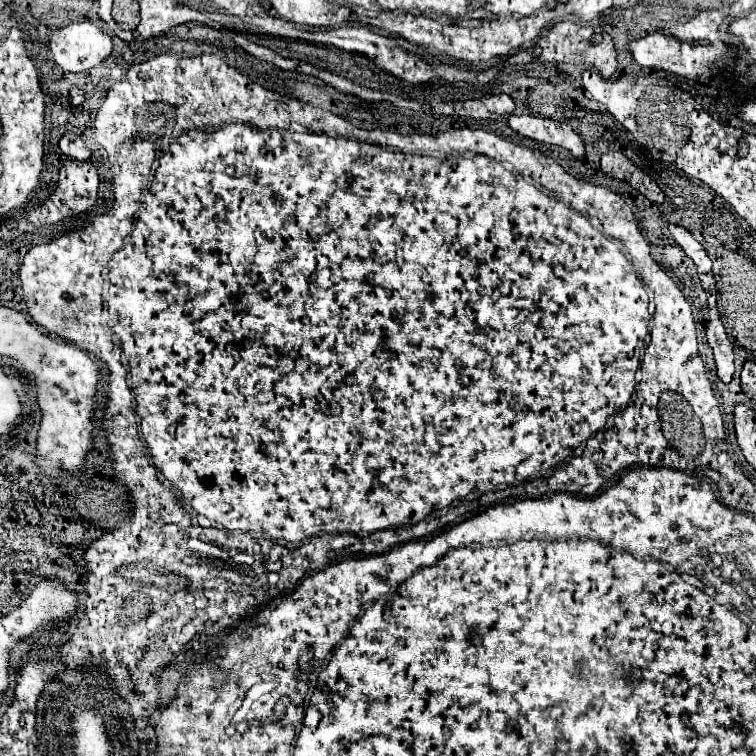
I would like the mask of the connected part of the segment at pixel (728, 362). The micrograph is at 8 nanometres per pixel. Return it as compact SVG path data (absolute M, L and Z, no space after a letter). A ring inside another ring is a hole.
M712 348L718 368L718 378L724 384L730 384L734 374L734 350L732 348Z

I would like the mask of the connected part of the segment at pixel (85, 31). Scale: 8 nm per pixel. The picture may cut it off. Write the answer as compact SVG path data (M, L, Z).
M86 20L58 28L50 36L54 62L66 72L86 72L112 52L112 38Z

